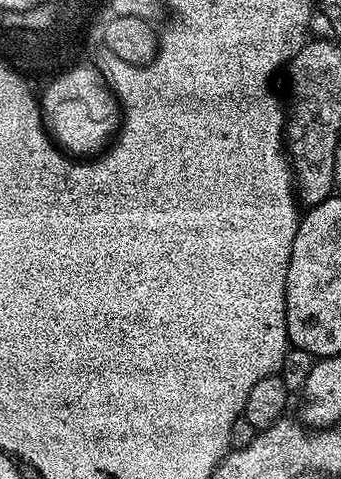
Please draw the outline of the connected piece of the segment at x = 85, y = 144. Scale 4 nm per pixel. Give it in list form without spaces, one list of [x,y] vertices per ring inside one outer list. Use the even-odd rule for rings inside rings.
[[[86,64],[68,69],[47,86],[40,111],[49,137],[57,147],[72,156],[93,155],[90,153],[96,149],[99,151],[120,124],[120,106],[116,96],[104,83],[100,72]]]

